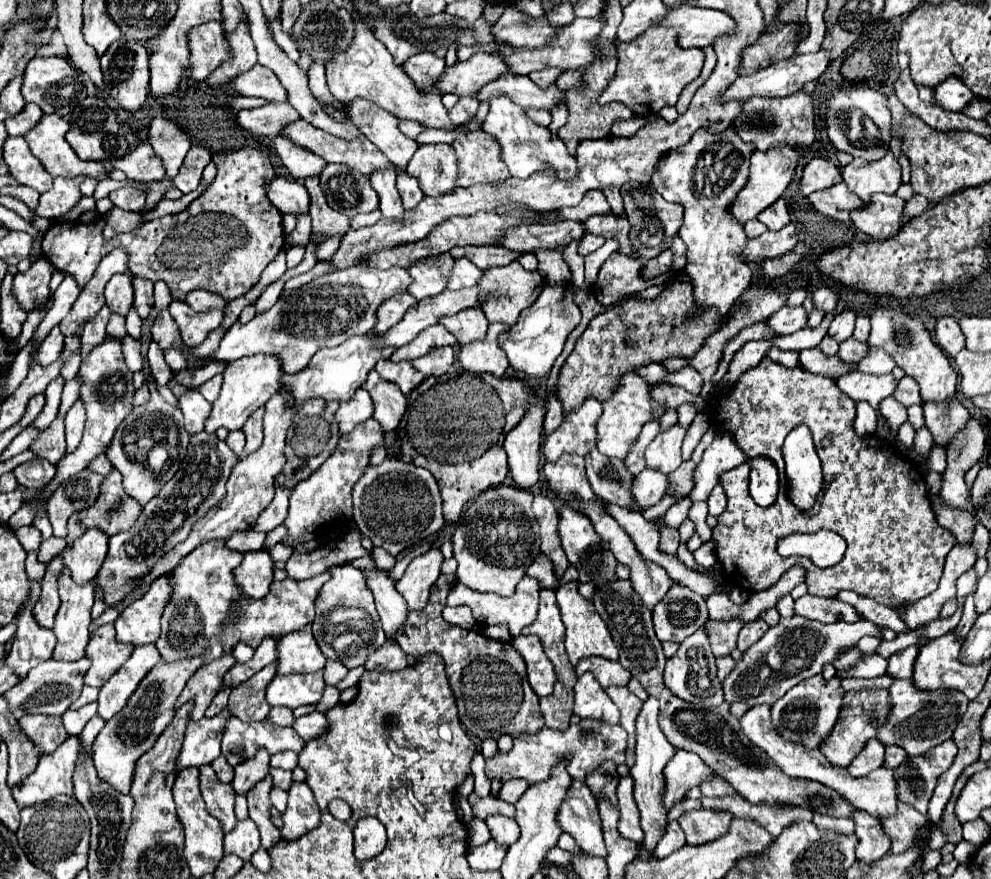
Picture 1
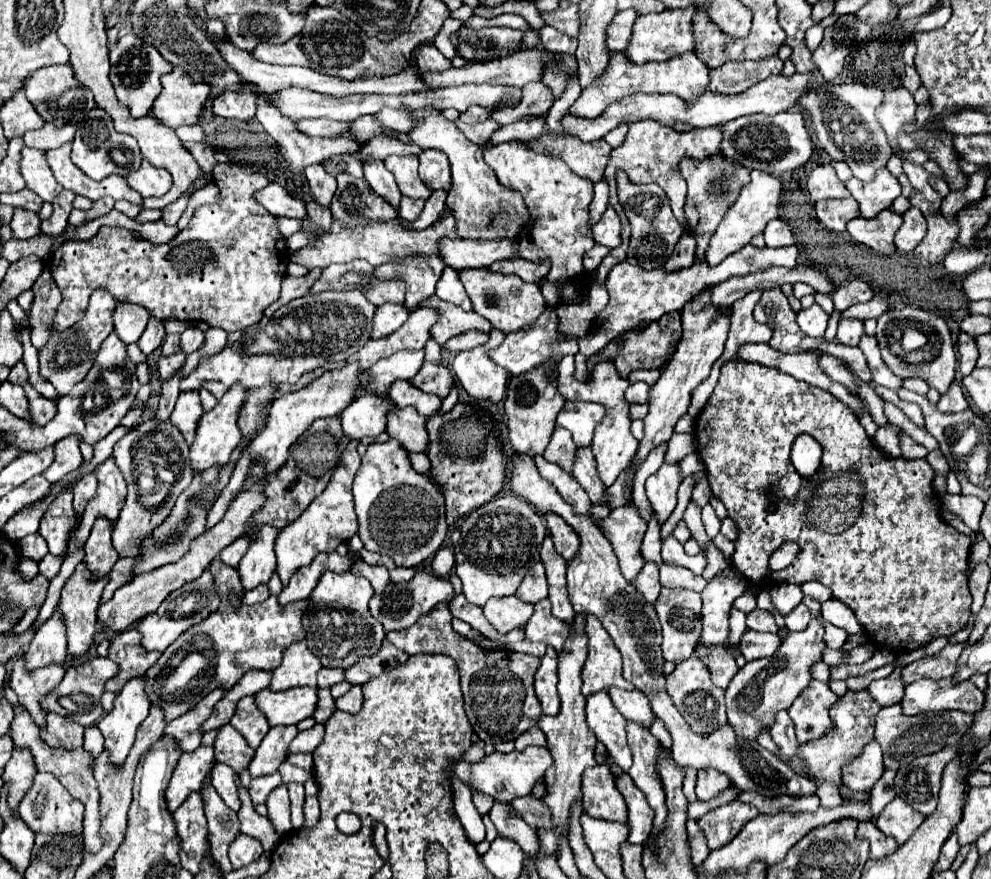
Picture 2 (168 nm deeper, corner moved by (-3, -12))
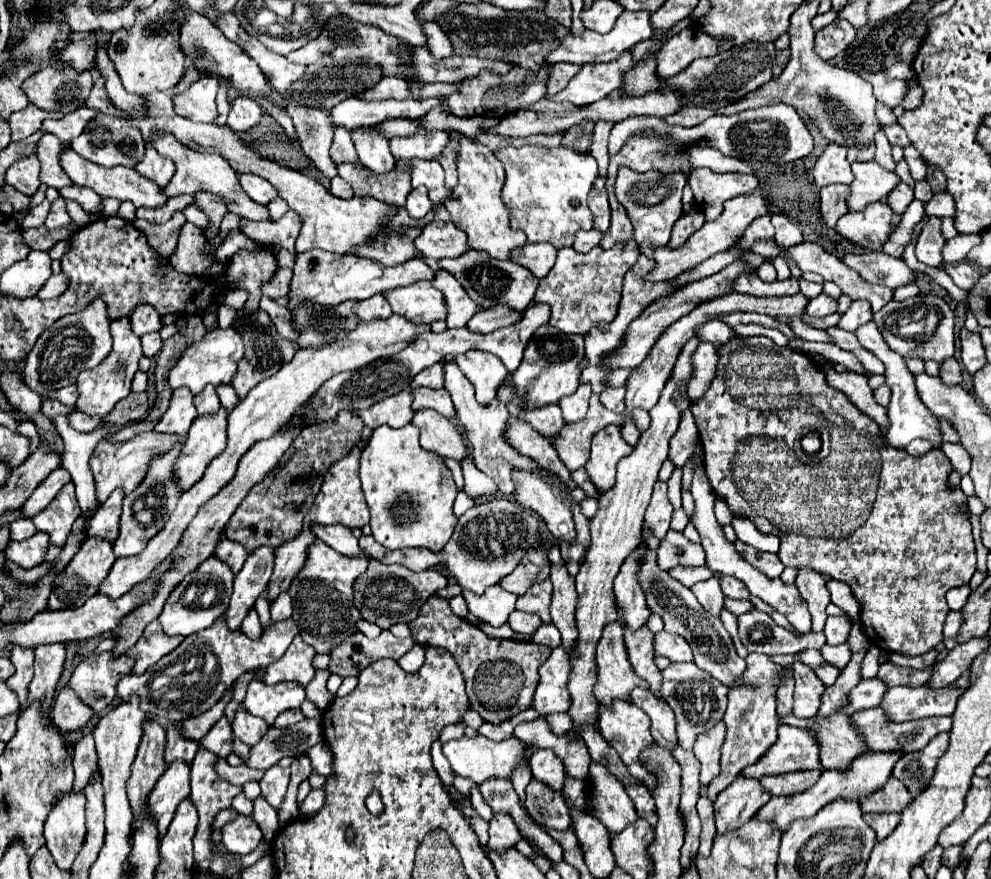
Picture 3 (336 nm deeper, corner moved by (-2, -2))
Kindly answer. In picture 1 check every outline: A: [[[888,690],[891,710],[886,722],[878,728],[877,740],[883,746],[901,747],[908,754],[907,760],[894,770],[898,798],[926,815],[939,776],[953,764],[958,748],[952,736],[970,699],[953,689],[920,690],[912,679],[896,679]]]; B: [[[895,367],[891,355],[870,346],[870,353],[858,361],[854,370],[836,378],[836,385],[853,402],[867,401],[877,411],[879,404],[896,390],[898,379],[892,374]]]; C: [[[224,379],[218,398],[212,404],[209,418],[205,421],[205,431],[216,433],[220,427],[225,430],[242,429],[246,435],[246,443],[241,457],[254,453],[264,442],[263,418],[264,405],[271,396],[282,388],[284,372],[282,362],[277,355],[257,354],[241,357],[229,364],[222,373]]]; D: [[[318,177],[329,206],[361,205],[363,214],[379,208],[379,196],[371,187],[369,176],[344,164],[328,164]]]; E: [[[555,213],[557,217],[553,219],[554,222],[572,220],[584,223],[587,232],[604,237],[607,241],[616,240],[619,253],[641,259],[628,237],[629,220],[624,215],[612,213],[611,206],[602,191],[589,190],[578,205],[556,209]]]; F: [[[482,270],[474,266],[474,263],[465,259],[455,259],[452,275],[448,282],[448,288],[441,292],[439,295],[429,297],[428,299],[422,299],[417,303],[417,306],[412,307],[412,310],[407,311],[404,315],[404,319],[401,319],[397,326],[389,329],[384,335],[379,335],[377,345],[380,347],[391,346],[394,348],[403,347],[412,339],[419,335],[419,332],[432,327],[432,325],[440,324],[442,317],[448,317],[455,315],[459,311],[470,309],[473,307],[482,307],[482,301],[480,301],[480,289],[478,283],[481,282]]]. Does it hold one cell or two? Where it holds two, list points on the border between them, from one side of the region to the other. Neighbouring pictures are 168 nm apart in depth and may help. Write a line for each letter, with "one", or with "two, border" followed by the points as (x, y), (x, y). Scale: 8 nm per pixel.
A: two, border (951, 739), (949, 738), (932, 746), (923, 755), (908, 756)
B: two, border (855, 369), (876, 374), (891, 373)
C: two, border (263, 407), (258, 407), (244, 421), (242, 428)
D: one
E: two, border (611, 213), (592, 214), (584, 223)
F: two, border (477, 286), (473, 285), (458, 289), (448, 288)

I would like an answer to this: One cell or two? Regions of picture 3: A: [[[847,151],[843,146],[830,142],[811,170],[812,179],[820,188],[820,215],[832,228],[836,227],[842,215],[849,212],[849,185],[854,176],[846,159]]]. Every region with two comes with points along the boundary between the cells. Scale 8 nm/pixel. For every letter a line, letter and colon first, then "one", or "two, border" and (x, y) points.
A: two, border (848, 185), (831, 183), (820, 188)

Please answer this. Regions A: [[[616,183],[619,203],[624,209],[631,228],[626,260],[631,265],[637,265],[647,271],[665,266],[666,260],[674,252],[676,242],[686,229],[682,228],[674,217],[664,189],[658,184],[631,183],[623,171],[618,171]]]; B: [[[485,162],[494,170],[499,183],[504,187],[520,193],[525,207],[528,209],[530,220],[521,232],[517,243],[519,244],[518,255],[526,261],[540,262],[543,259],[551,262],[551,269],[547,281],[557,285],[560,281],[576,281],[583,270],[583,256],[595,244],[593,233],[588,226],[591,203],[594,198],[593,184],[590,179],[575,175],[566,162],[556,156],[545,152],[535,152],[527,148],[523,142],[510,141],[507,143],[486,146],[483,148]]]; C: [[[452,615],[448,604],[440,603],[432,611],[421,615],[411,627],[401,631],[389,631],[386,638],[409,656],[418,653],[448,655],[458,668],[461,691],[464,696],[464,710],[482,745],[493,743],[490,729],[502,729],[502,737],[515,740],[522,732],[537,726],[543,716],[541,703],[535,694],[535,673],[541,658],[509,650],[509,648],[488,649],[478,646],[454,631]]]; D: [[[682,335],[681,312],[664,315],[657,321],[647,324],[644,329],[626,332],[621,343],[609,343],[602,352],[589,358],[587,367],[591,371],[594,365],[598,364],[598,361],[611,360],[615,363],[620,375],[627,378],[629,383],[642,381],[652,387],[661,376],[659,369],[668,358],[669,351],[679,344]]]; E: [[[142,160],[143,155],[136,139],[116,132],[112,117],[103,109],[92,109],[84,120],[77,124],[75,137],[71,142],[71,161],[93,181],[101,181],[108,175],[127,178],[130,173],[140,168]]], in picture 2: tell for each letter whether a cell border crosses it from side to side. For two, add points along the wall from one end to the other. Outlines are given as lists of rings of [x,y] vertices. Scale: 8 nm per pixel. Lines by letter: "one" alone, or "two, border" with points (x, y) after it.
A: one
B: one
C: one
D: two, border (658, 369), (637, 368), (626, 377)
E: one

